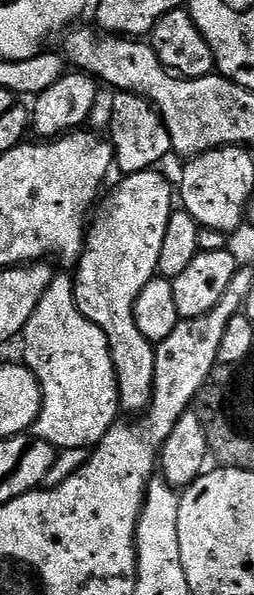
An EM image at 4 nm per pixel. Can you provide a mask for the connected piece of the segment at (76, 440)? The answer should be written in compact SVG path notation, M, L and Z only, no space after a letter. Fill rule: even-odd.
M59 272L52 279L50 286L44 291L36 311L32 311L32 319L23 327L20 337L26 340L25 364L34 372L44 394L44 408L41 417L35 423L32 433L55 450L73 451L89 450L97 447L104 435L119 420L120 406L118 400L117 373L114 370L112 355L109 351L105 333L86 318L78 309L74 298L75 278Z

